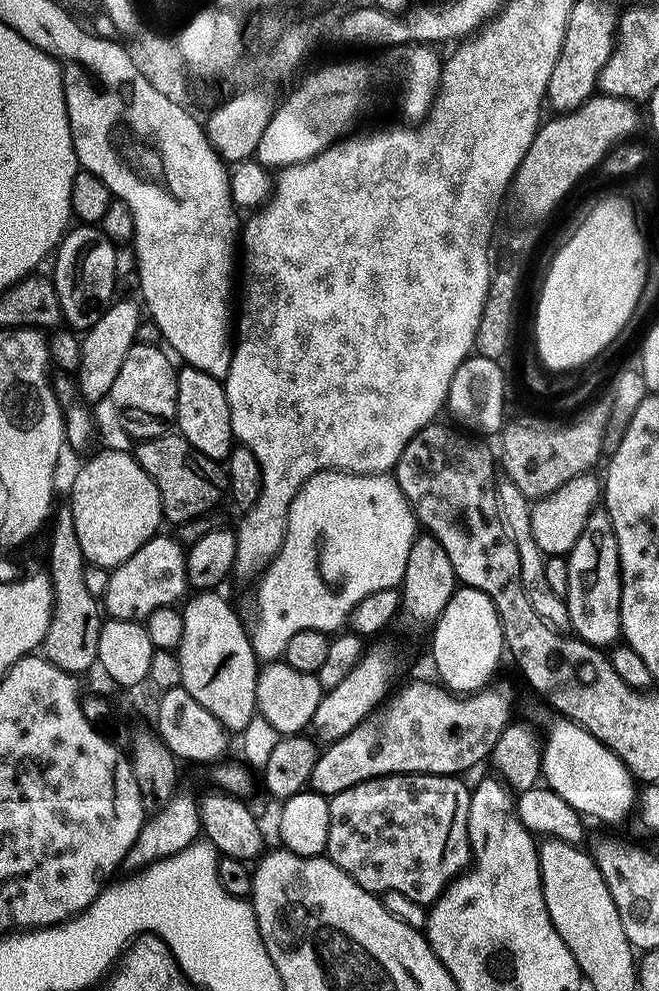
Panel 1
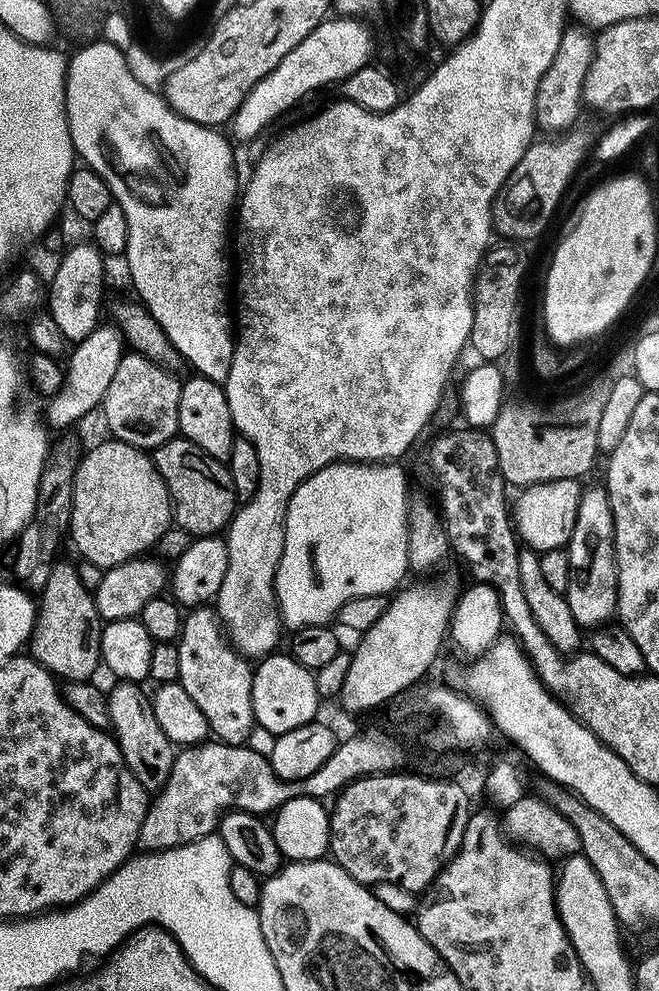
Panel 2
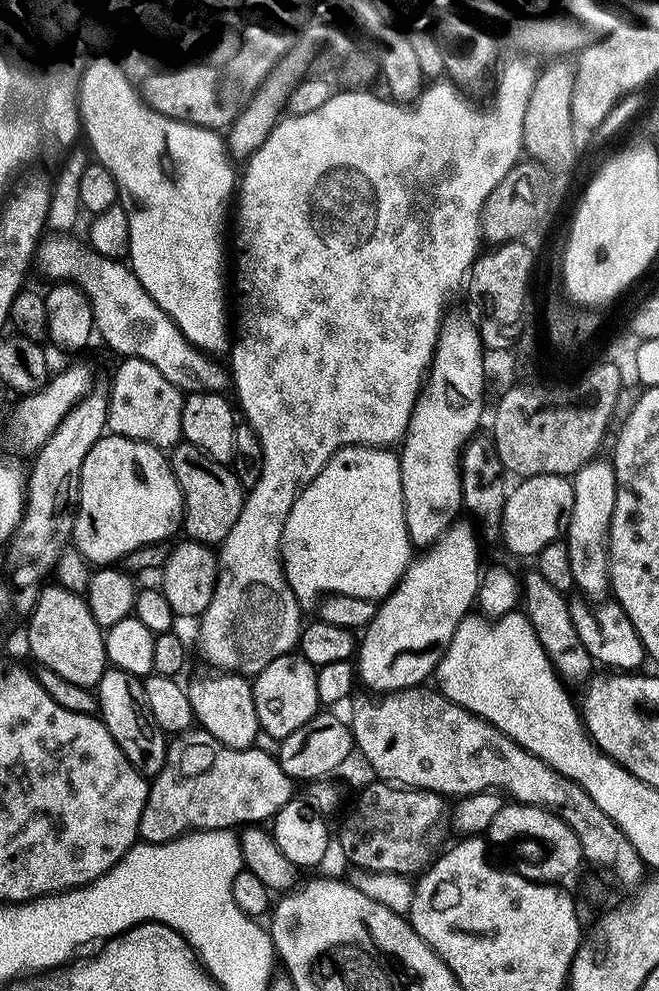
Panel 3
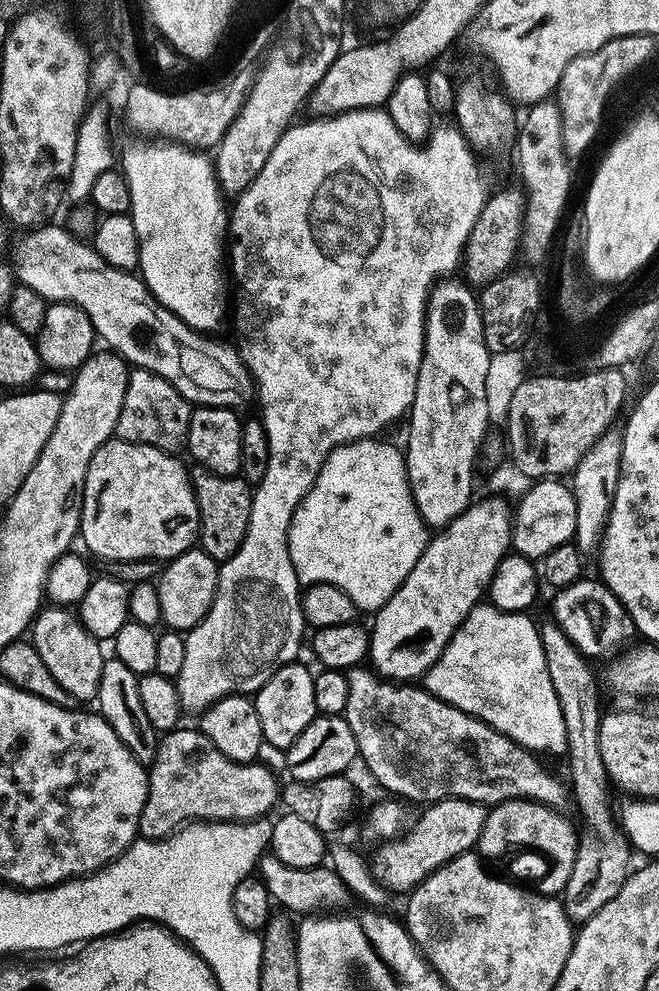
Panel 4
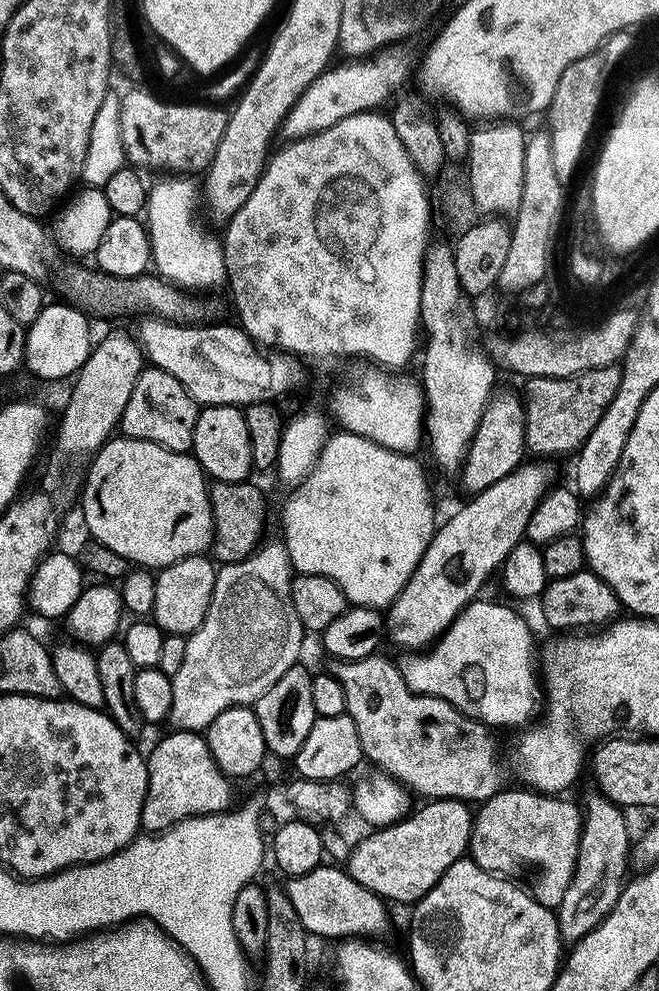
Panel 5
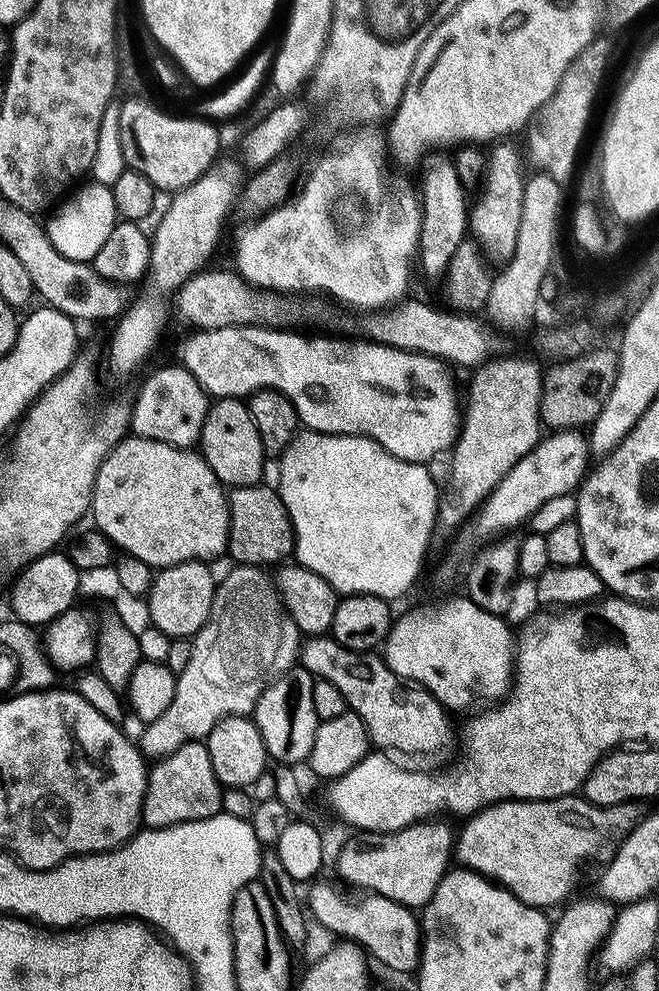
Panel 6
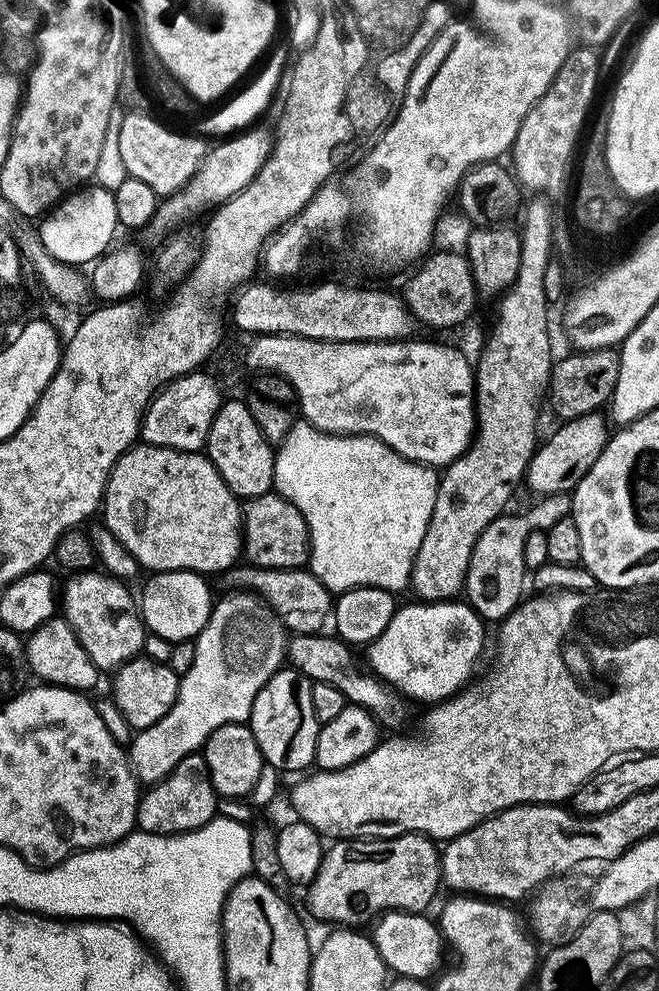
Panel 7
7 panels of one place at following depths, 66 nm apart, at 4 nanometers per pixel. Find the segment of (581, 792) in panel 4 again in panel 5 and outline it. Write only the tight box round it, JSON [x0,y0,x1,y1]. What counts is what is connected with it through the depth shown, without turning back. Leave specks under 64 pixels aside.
[555,790,630,941]

